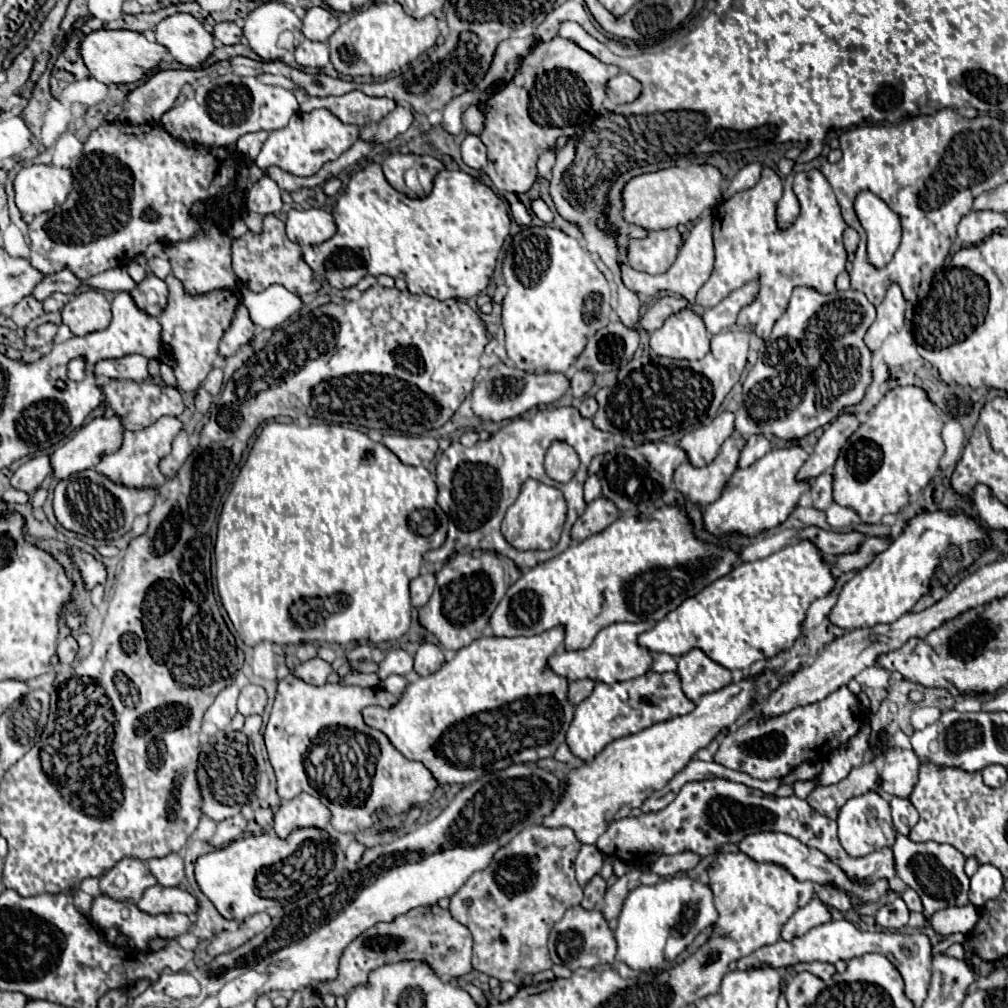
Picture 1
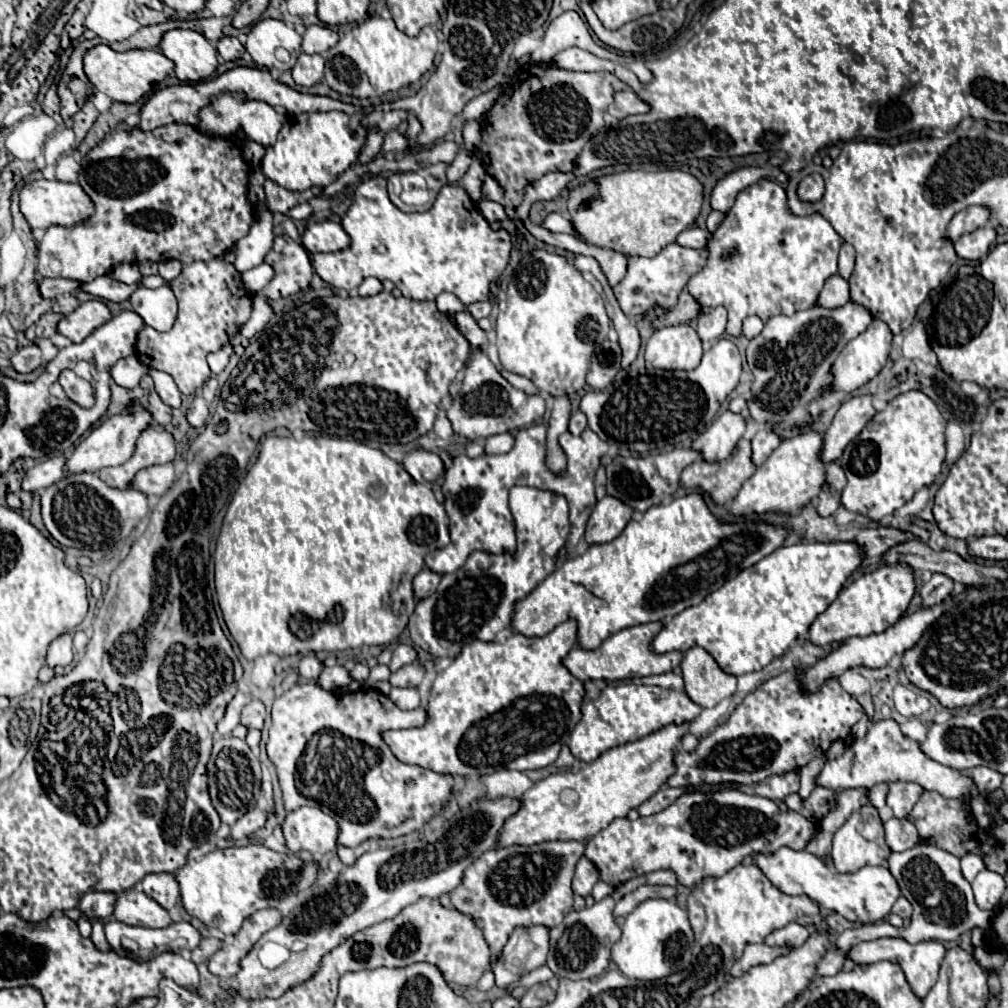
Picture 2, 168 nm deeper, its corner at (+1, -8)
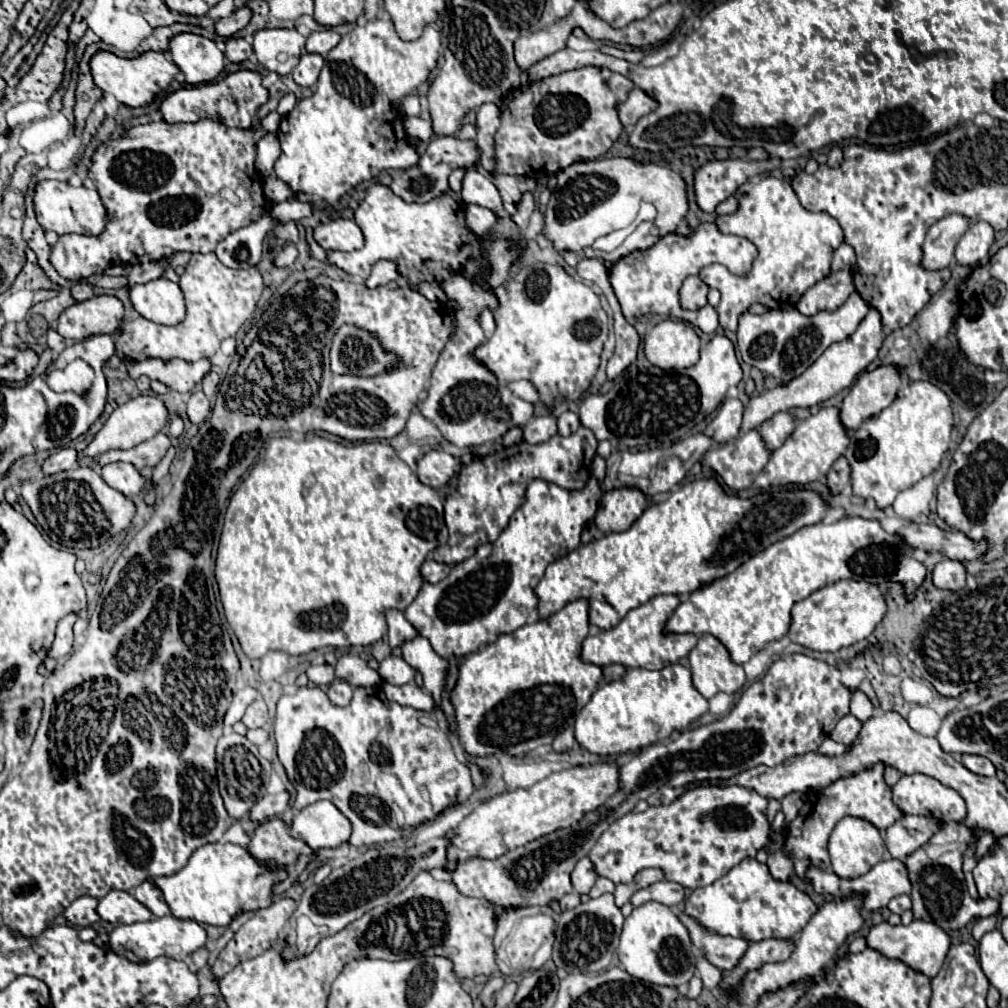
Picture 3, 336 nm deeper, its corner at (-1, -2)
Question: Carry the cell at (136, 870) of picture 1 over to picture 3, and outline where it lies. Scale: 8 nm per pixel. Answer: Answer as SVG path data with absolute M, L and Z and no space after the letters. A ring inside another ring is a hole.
M81 896L77 898L65 912L63 916L67 918L69 924L73 926L89 926L89 924L95 924L99 920L99 914L97 914L97 904L99 900L93 898L93 896Z

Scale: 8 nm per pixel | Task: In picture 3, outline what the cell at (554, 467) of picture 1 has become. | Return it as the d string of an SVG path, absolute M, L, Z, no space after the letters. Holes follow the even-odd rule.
M547 414L547 416L537 416L537 418L531 418L529 424L525 426L523 430L523 438L527 442L547 442L551 436L557 434L557 418L553 414Z

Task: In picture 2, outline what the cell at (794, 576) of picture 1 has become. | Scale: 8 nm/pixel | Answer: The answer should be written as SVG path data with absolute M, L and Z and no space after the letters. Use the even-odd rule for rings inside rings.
M801 542L793 546L781 546L773 554L759 560L759 564L745 568L733 580L725 582L719 590L709 594L701 604L679 612L671 620L671 624L667 624L655 636L653 650L659 654L671 650L685 652L697 644L705 648L727 674L741 676L741 674L763 670L765 666L771 664L771 658L781 656L795 638L803 636L809 630L815 616L821 614L829 606L829 602L835 600L843 582L855 570L859 570L861 562L863 562L863 554L857 542Z

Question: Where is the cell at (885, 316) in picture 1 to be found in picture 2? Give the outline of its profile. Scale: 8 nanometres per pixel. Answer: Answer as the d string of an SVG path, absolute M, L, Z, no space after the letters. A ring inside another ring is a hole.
M871 322L871 326L865 332L861 332L855 340L851 340L843 348L843 352L837 356L835 364L831 366L833 382L831 382L829 392L853 392L853 390L861 388L865 382L869 382L871 378L875 378L887 362L891 338L893 338L893 334L885 322Z

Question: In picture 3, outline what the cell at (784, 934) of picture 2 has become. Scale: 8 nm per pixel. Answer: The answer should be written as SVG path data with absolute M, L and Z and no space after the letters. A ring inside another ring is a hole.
M767 938L761 942L751 942L745 958L741 958L739 966L731 972L723 972L723 982L719 984L721 990L729 990L739 984L741 976L765 962L781 962L791 956L795 950L795 940L791 938Z

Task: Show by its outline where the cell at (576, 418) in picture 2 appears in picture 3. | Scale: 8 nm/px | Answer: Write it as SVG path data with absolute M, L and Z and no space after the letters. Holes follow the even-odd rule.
M563 412L563 414L557 418L557 424L559 424L559 434L565 434L565 436L573 434L573 432L581 426L579 416L577 416L575 412Z

